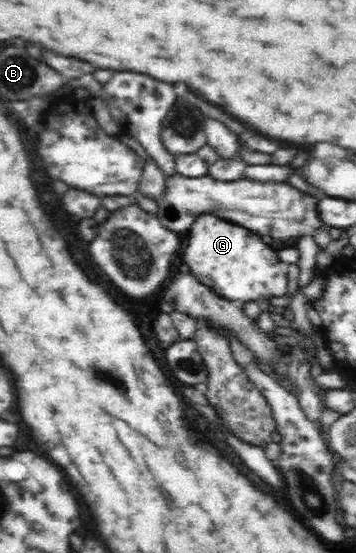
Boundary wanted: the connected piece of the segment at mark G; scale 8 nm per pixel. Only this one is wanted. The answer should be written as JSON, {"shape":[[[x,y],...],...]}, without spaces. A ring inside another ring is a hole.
{"shape":[[[202,214],[197,217],[194,225],[190,227],[189,239],[183,249],[183,259],[187,261],[187,267],[191,265],[192,274],[207,287],[210,287],[217,295],[231,301],[261,301],[261,299],[281,296],[287,293],[287,268],[280,261],[279,254],[271,245],[265,245],[261,236],[253,234],[250,230],[236,224],[224,221],[215,214]]]}

